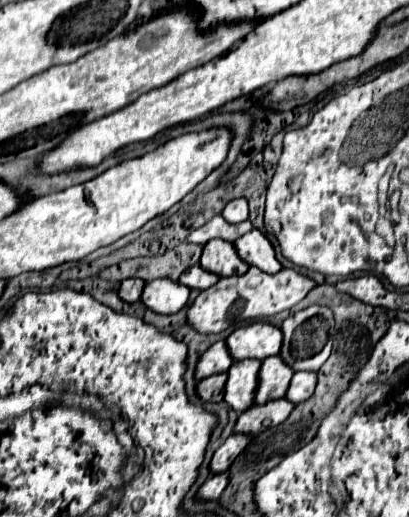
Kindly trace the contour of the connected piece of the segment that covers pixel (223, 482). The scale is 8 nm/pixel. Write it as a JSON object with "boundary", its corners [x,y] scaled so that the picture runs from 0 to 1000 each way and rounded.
{"boundary":[[[560,911],[531,915],[531,919],[521,919],[516,926],[506,926],[506,930],[491,938],[487,961],[491,961],[491,965],[535,965],[555,938],[560,938]]]}

